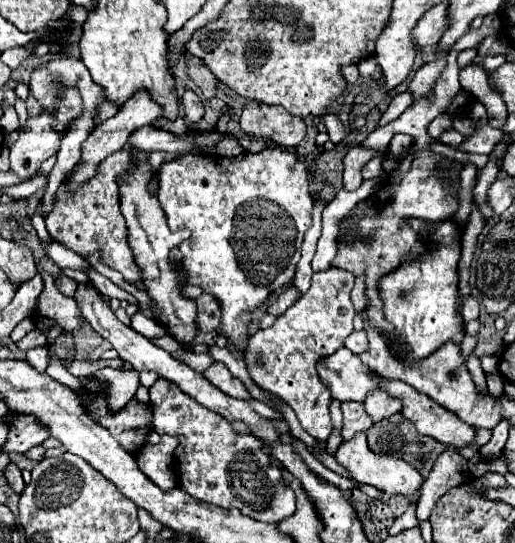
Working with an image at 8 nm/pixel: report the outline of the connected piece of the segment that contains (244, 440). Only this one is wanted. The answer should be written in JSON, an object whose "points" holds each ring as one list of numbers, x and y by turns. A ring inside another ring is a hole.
{"points":[[166,379,150,387,150,401,154,409,152,429,160,435,168,433,180,437,180,445,174,453,174,471,178,485,186,493,224,509,238,507,242,515,264,523,276,523,296,511,294,491,282,483,280,469,270,465,268,453,254,435,234,433,224,417,198,405]]}

